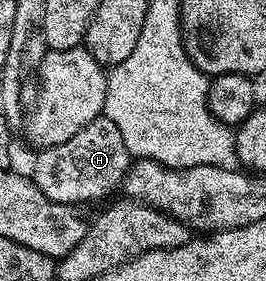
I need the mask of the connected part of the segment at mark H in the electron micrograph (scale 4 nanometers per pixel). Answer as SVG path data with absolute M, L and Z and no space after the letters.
M105 116L84 124L76 136L64 140L64 144L44 146L34 158L32 180L48 196L65 206L77 207L78 202L94 202L97 198L109 199L114 189L121 187L132 165L132 155L116 129L116 124Z

